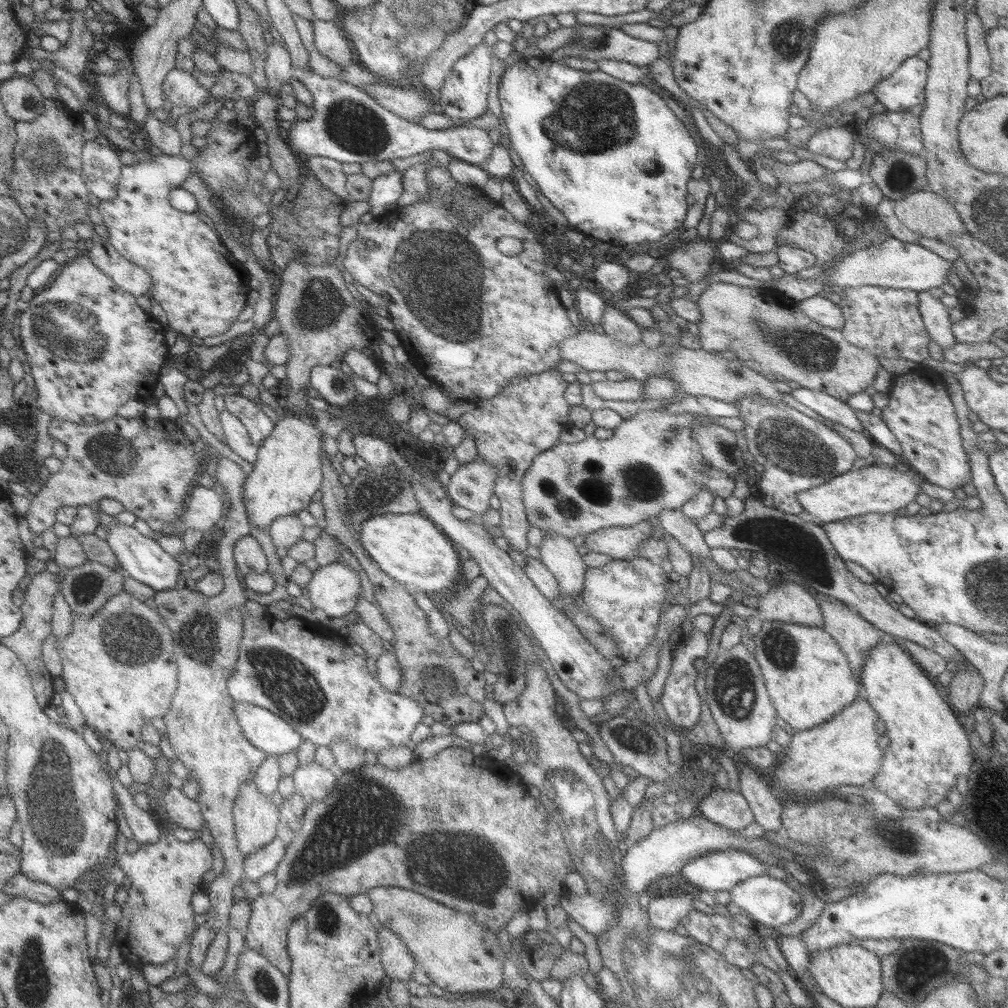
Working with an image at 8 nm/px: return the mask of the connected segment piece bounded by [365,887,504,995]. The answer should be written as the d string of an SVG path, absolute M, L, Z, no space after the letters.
M378 887L367 891L371 911L381 927L387 927L405 944L418 967L435 986L448 995L454 992L497 990L503 986L504 953L495 934L486 932L472 920L420 893L396 887Z

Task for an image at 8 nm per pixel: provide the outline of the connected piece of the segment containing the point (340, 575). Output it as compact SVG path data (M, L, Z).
M335 562L312 572L305 597L327 618L344 617L354 610L359 585L355 572Z

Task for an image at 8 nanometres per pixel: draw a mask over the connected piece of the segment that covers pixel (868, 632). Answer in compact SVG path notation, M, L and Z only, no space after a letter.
M815 594L814 599L817 600L821 611L822 628L845 656L859 688L859 677L866 653L870 648L875 648L883 642L881 636L887 635L881 634L850 606L839 600L827 600L821 594Z

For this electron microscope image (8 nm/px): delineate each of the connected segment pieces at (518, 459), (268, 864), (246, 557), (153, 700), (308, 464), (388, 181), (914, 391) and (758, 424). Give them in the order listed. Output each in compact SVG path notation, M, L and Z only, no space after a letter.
M544 370L525 376L514 376L506 387L490 399L473 396L465 400L474 402L475 408L457 416L454 422L463 428L464 434L471 435L476 444L477 457L483 459L496 472L493 497L499 502L501 536L509 543L510 550L522 553L527 548L525 533L529 523L524 515L521 500L521 479L533 458L559 442L561 432L567 427L569 404L564 397L568 376L558 371Z
M274 837L266 846L245 856L242 864L243 880L256 881L260 876L272 873L284 855L286 846L278 837Z
M251 535L244 536L234 542L233 560L241 578L251 572L263 574L267 569L267 558Z
M121 590L117 594L110 596L110 599L101 607L101 610L94 612L91 616L72 614L69 634L62 640L56 640L55 646L62 664L59 678L63 678L64 689L72 696L77 709L83 715L84 724L91 728L100 738L109 740L110 746L125 752L133 749L141 741L141 727L144 724L149 724L153 718L162 717L167 712L169 703L172 701L175 684L177 684L175 682L176 664L173 656L172 636L165 626L164 620L157 614L156 609L147 607L143 601L137 600Z
M291 417L279 419L256 450L252 470L242 484L242 502L248 521L266 530L272 520L295 514L307 507L322 479L320 454L324 432L320 425Z
M395 170L371 179L371 193L367 201L371 206L368 213L371 213L373 218L385 212L383 206L395 202L402 193L401 177L402 171Z
M913 371L904 376L897 375L891 387L891 392L888 392L887 406L881 409L880 420L897 439L902 461L908 465L911 471L921 476L925 482L951 491L955 488L962 488L964 484L970 482L970 466L963 447L961 447L959 424L949 395L946 390L943 390L941 382L935 384L925 374L915 374Z
M747 395L734 402L739 411L739 419L745 424L743 428L747 450L764 468L763 478L759 481L760 493L773 499L773 507L785 514L801 514L801 505L796 494L813 488L849 469L858 456L853 448L827 426L823 426L800 414L784 402L774 403L760 396Z

